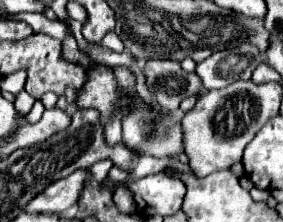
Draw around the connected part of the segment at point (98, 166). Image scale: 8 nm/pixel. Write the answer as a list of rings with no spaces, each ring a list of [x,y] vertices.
[[[104,160],[104,162],[96,162],[90,170],[92,170],[92,176],[94,176],[94,180],[96,182],[102,182],[106,176],[108,176],[108,172],[110,172],[110,168],[114,166],[114,164],[110,164],[112,160]]]

